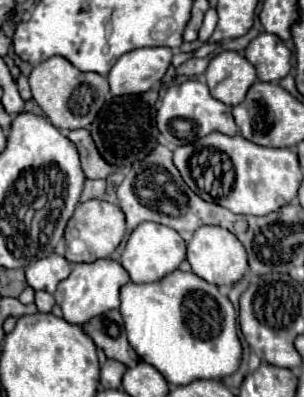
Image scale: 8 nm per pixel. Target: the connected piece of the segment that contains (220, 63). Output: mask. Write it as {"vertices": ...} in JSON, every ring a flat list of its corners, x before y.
{"vertices":[[224,50,210,60,204,78,214,98,228,106,236,106,242,102,242,94,254,84,256,70,242,54]]}

